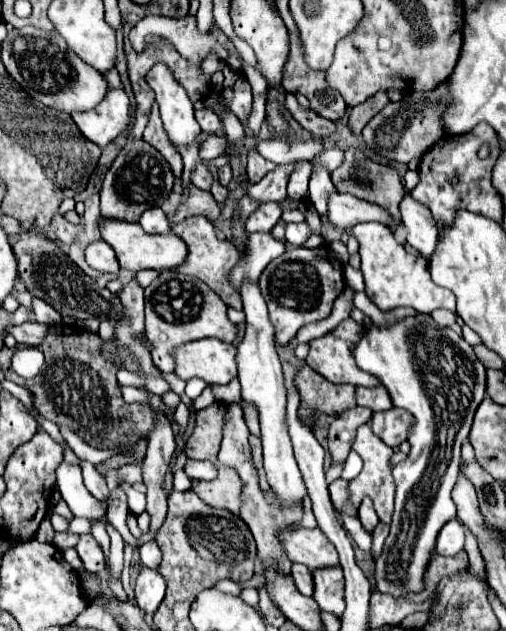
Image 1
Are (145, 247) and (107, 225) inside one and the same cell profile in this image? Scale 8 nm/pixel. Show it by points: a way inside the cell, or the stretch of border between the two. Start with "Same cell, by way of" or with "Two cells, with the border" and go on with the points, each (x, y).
Same cell, by way of (125, 243)

